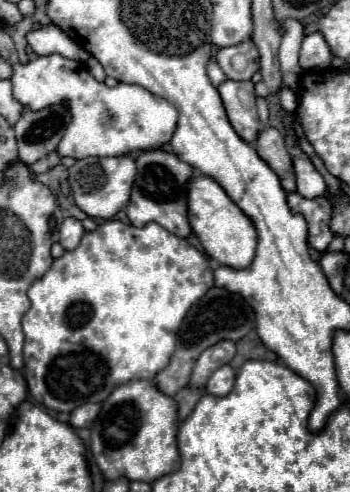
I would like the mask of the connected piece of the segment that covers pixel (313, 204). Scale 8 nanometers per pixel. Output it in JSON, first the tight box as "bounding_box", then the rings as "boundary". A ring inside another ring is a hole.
{"bounding_box":[288,191,334,251],"boundary":[[[298,191],[288,193],[288,205],[294,213],[302,213],[308,223],[308,243],[316,251],[326,251],[330,241],[334,239],[334,233],[330,231],[330,219],[332,219],[332,205],[328,201],[328,195],[316,197],[316,199],[304,199]]]}

